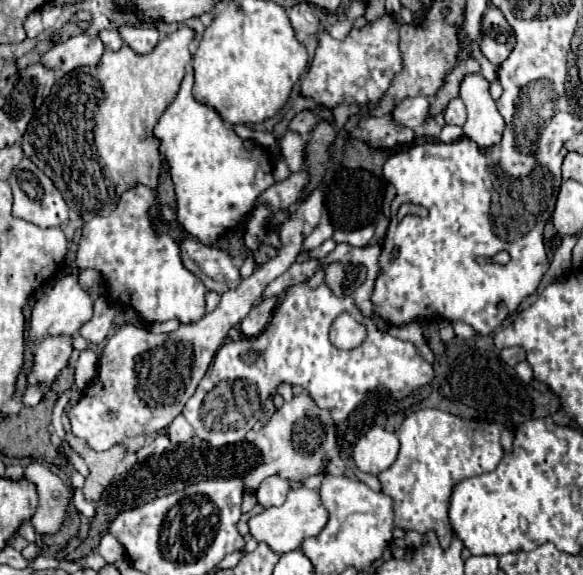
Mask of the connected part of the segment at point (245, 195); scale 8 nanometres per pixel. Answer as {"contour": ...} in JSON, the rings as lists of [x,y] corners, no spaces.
{"contour":[[[188,67],[178,95],[154,127],[154,135],[160,139],[160,153],[170,165],[180,225],[198,241],[212,245],[226,229],[246,219],[258,197],[274,185],[274,177],[266,149],[254,141],[240,139],[212,107],[198,103],[192,97],[192,85],[194,71]]]}

